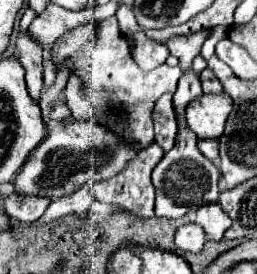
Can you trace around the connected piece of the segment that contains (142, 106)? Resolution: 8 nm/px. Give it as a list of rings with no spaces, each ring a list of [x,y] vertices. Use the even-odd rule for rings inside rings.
[[[116,17],[100,21],[98,41],[94,45],[86,43],[76,55],[62,59],[56,67],[56,73],[60,73],[62,69],[70,71],[68,85],[64,89],[64,99],[72,111],[72,117],[78,121],[94,119],[114,135],[132,139],[136,143],[136,149],[146,149],[154,143],[154,103],[164,93],[174,93],[178,79],[184,73],[180,65],[160,65],[152,71],[142,71],[130,53],[130,43],[126,35],[118,29]]]

